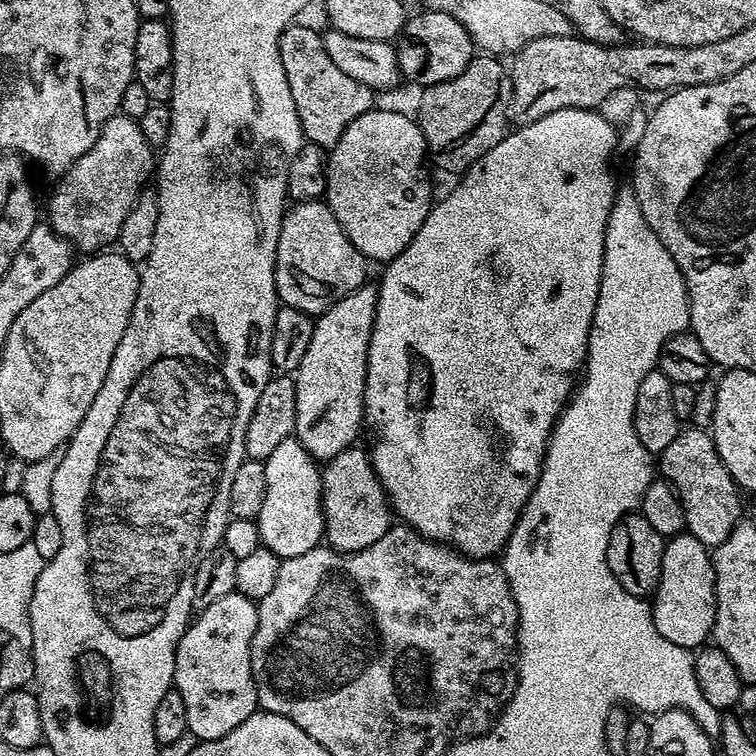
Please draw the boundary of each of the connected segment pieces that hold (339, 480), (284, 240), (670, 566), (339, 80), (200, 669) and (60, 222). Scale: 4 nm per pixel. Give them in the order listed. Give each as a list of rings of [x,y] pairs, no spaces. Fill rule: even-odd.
[[[351,446],[323,465],[320,474],[320,499],[324,506],[324,535],[327,547],[343,554],[366,550],[366,546],[374,546],[393,527],[394,513],[388,503],[388,497],[376,472],[372,469],[372,461],[369,453],[364,452],[359,446]]]
[[[323,199],[301,200],[285,211],[276,247],[276,295],[283,307],[309,314],[324,313],[332,304],[355,292],[365,283],[367,266],[369,267],[365,256],[350,242],[338,218],[334,218]]]
[[[681,534],[671,537],[665,543],[662,554],[662,574],[654,599],[650,604],[654,626],[658,626],[658,634],[662,634],[666,642],[674,642],[674,646],[682,646],[689,650],[696,650],[699,644],[709,643],[712,627],[716,621],[716,575],[712,569],[712,552],[702,542],[698,542],[698,538]]]
[[[296,22],[289,24],[280,35],[282,70],[286,70],[290,94],[294,94],[294,106],[298,110],[305,141],[328,150],[340,141],[340,135],[354,118],[373,111],[374,93],[371,88],[362,86],[362,82],[342,74],[342,70],[330,62],[330,54],[326,54],[323,43],[300,44],[298,25]]]
[[[235,591],[199,612],[176,644],[172,682],[174,690],[182,694],[182,702],[186,702],[188,731],[197,741],[230,734],[234,726],[242,726],[258,710],[250,666],[250,642],[257,626],[257,601]]]
[[[111,116],[100,129],[100,136],[91,150],[72,165],[71,175],[76,175],[72,188],[53,194],[47,217],[52,231],[63,236],[69,245],[80,247],[84,254],[96,254],[115,245],[120,239],[120,227],[126,214],[130,214],[138,193],[147,185],[144,183],[147,180],[149,183],[154,168],[151,151],[153,149],[133,117]]]

